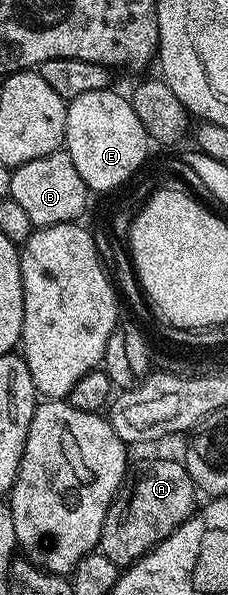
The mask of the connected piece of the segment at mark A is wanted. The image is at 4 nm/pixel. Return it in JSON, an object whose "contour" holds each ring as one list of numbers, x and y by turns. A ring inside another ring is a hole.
{"contour":[[180,459,145,460,134,468,132,465,117,488,107,518,103,518,99,551,118,566,133,564,189,520,199,504,196,495,193,479]]}

